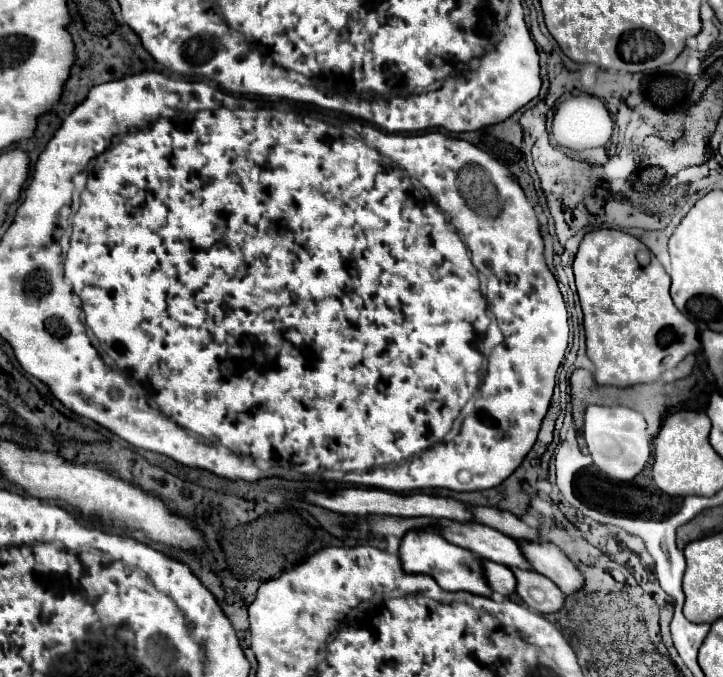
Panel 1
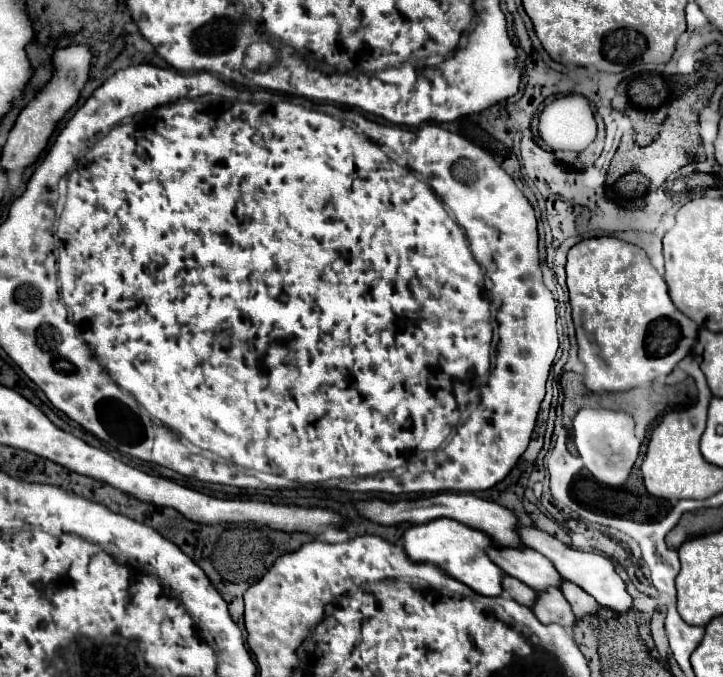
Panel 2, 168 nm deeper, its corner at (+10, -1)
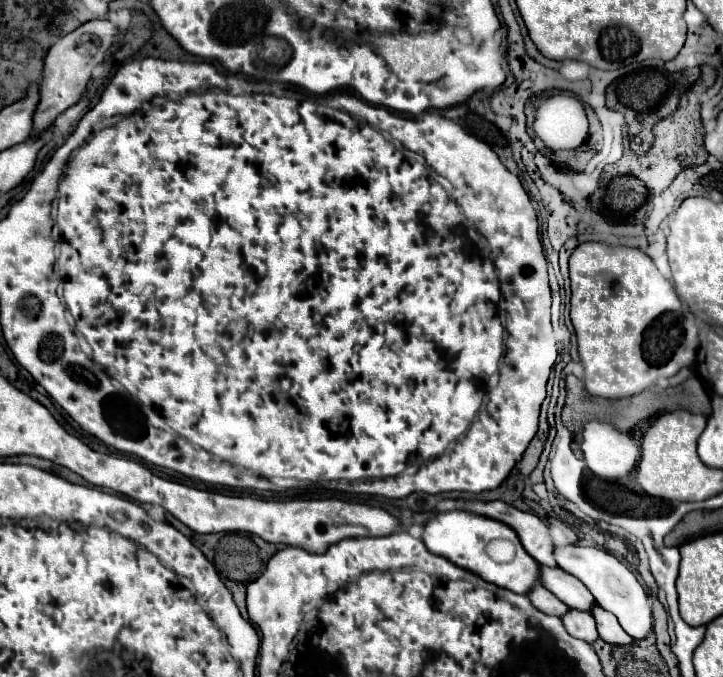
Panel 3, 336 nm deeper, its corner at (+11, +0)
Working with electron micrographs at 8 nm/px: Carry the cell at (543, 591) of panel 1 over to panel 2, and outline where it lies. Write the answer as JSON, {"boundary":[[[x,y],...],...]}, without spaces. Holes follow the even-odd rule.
{"boundary":[[[546,589],[546,591],[536,591],[536,601],[530,607],[532,613],[538,617],[542,623],[558,623],[562,627],[572,627],[576,617],[570,609],[570,605],[564,601],[562,593],[558,589]]]}

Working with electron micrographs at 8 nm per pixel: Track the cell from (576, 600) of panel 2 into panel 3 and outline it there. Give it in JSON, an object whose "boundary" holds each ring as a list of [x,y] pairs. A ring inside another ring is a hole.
{"boundary":[[[593,608],[593,618],[597,620],[597,630],[601,640],[605,640],[607,644],[613,646],[629,646],[635,640],[631,640],[631,636],[621,628],[621,624],[617,622],[617,618],[613,614],[609,614],[603,608]]]}

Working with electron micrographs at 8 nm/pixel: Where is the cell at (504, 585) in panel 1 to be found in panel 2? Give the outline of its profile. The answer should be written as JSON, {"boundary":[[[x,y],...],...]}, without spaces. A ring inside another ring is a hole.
{"boundary":[[[510,575],[502,577],[502,587],[504,587],[506,597],[510,597],[510,599],[526,605],[526,607],[530,607],[534,603],[534,599],[536,599],[536,591],[532,587],[524,585],[522,581],[518,581],[518,579],[510,577]]]}

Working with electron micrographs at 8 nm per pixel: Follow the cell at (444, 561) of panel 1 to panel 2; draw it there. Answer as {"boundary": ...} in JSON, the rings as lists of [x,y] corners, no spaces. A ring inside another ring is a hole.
{"boundary":[[[434,519],[430,523],[424,525],[412,525],[404,531],[402,535],[402,547],[408,555],[410,561],[414,563],[434,563],[438,565],[448,577],[462,581],[464,585],[468,585],[472,591],[486,595],[486,597],[494,597],[502,593],[502,569],[498,569],[486,555],[484,549],[494,545],[484,533],[470,529],[454,519]]]}

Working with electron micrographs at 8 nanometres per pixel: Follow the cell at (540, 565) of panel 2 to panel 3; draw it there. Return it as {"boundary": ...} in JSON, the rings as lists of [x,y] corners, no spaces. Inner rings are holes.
{"boundary":[[[541,566],[541,584],[549,592],[553,592],[561,602],[569,604],[569,608],[575,608],[581,612],[591,612],[597,606],[593,594],[587,590],[587,586],[561,568]]]}

